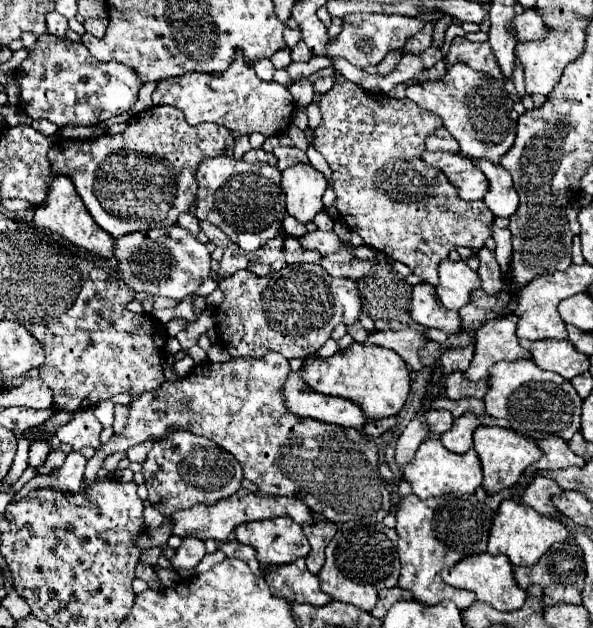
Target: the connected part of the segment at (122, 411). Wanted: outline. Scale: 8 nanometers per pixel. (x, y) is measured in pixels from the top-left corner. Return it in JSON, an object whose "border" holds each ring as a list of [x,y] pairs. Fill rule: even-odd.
{"border":[[[116,404],[114,406],[114,432],[120,434],[126,426],[126,420],[128,420],[128,406],[122,406],[122,404]]]}

